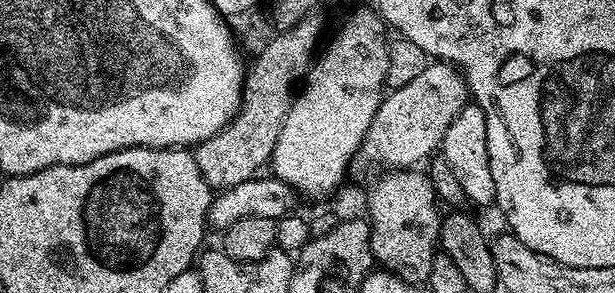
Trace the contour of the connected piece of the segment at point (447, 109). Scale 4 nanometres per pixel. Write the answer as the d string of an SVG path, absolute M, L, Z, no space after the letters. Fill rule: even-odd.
M437 60L431 61L424 68L424 72L420 72L420 76L416 76L416 80L408 80L408 84L393 87L393 89L391 89L389 93L387 93L385 97L383 97L382 103L378 105L378 111L376 112L376 116L374 117L374 119L372 120L372 124L368 128L368 132L366 133L366 139L362 141L362 147L360 147L357 152L357 157L360 159L360 162L362 158L362 162L366 166L386 166L382 168L417 167L419 164L425 163L427 159L429 159L431 155L433 155L435 151L437 151L439 147L441 147L444 132L448 132L448 128L452 124L452 120L456 120L456 116L458 115L458 113L461 112L462 109L465 108L466 105L468 105L468 87L463 71L459 70L457 66L451 66L448 62L440 62Z

